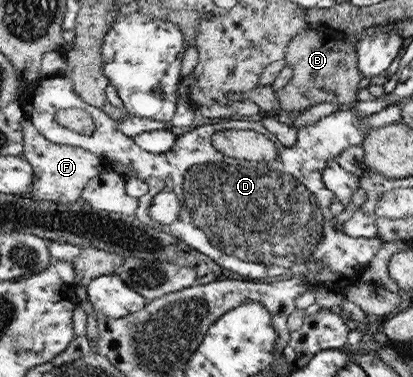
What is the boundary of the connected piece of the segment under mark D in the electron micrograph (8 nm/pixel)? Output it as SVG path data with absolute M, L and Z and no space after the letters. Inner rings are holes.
M65 74L49 78L40 78L35 83L28 83L26 90L18 97L18 103L21 104L27 118L33 121L33 125L39 128L39 132L45 135L47 139L60 145L83 147L88 151L93 151L102 155L105 159L113 161L115 164L125 164L135 169L135 177L150 185L149 194L141 199L141 207L137 217L153 227L153 216L151 216L151 207L153 207L153 197L163 190L171 190L179 199L181 212L179 218L169 227L163 225L159 227L165 233L175 235L177 239L185 241L189 247L195 251L201 251L203 255L209 255L217 265L239 273L243 277L251 277L257 281L271 281L273 279L289 280L298 277L305 281L307 286L327 288L332 292L344 295L346 289L359 283L359 276L366 265L375 257L375 254L381 249L382 240L379 237L372 238L354 238L347 236L340 230L334 222L332 204L336 201L336 193L329 188L323 179L325 168L328 167L331 160L337 160L339 155L343 154L354 146L362 146L365 136L359 128L360 117L357 116L355 107L348 110L339 110L332 113L317 123L310 123L298 128L298 139L295 147L285 147L275 135L273 135L262 122L253 122L249 120L225 119L224 122L215 124L205 124L197 126L193 131L177 136L175 144L171 150L163 154L153 154L146 151L137 144L133 136L126 135L120 128L120 122L113 119L109 114L100 110L98 107L87 103L77 91L75 80ZM84 108L89 111L95 119L97 131L93 135L83 135L71 128L65 127L57 117L62 109ZM222 130L253 130L268 137L277 149L277 158L273 162L249 163L244 161L235 161L233 158L226 157L213 147L213 135ZM315 262L321 262L322 267L319 272L311 272L311 266Z

